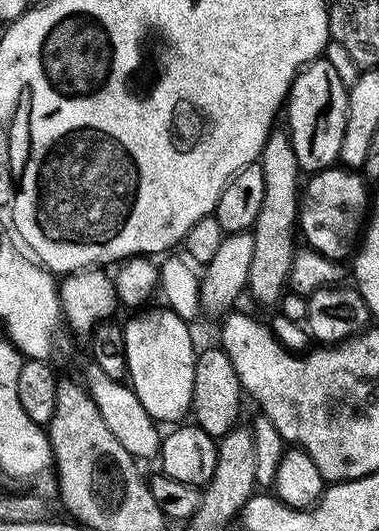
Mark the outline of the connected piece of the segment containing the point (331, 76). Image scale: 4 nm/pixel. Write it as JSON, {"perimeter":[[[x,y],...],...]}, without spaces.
{"perimeter":[[[324,56],[299,71],[284,103],[285,125],[296,152],[299,167],[306,172],[329,170],[338,162],[340,143],[344,140],[349,89],[337,75],[336,68]]]}

